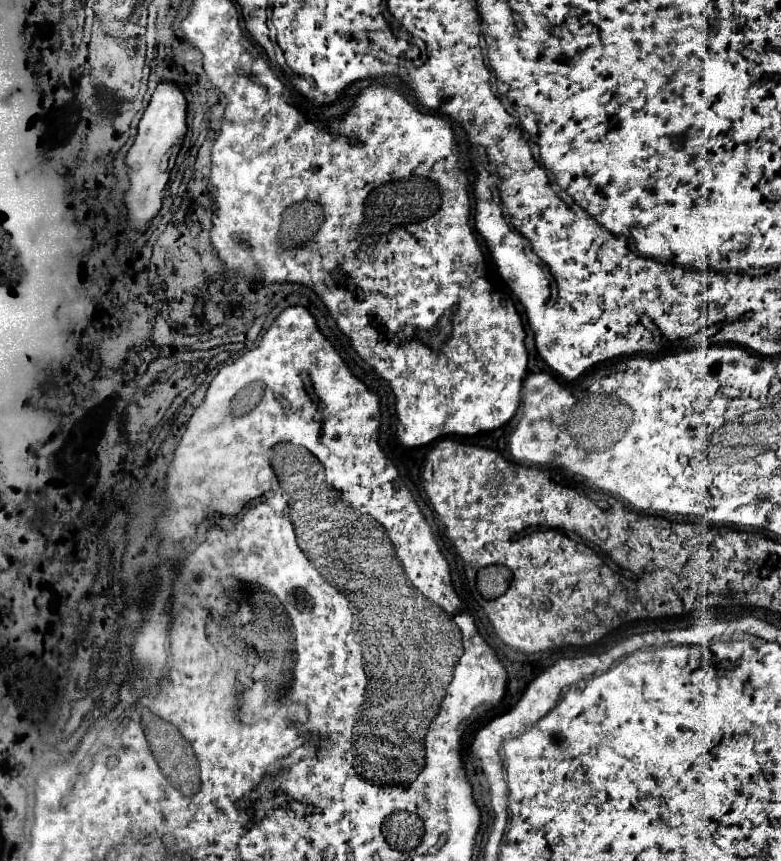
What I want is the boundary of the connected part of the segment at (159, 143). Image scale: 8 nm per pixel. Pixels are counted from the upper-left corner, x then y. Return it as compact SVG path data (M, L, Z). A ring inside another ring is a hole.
M162 81L138 125L138 137L128 151L126 163L128 163L128 177L130 177L130 189L124 197L124 203L128 207L128 221L134 229L146 229L148 221L160 211L162 203L162 191L168 183L170 167L168 163L176 161L176 155L182 147L186 135L186 97L184 91L174 85L172 81Z

